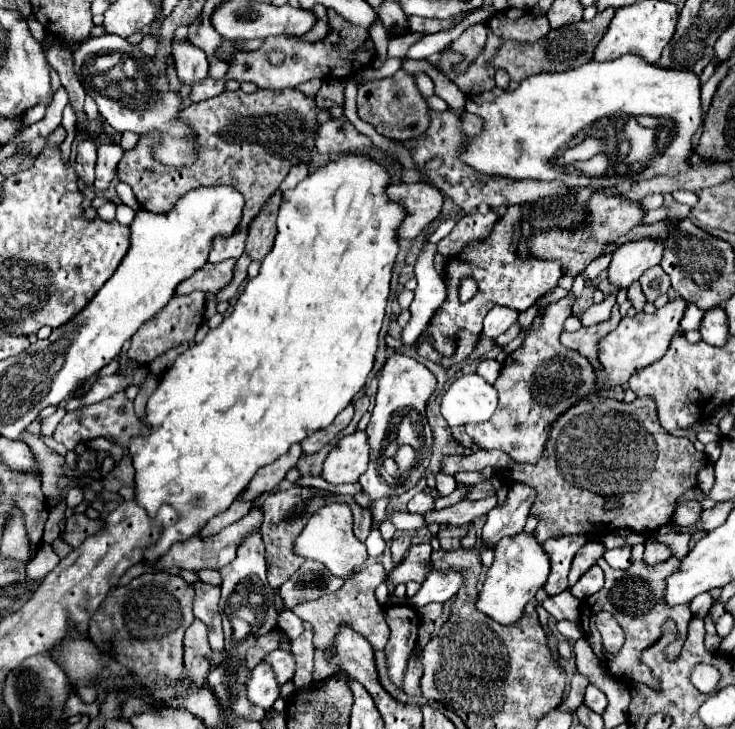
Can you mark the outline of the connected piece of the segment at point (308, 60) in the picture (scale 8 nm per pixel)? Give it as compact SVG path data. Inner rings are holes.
M328 10L328 18L330 18L330 32L324 40L314 42L314 44L306 44L294 38L284 38L284 36L270 36L260 50L256 52L240 52L236 54L236 58L230 62L228 74L214 82L212 78L206 78L202 84L198 84L198 88L192 88L190 92L190 100L192 102L200 102L200 100L208 100L214 96L220 96L222 92L226 92L226 82L236 80L236 82L254 82L258 88L292 88L298 86L306 80L312 80L314 76L318 78L348 78L356 72L360 72L362 68L366 68L368 64L372 64L376 50L374 50L374 42L368 38L368 32L364 28L356 28L350 22L346 22L344 18L340 18L334 10ZM270 52L282 52L286 58L280 66L270 64L268 54Z

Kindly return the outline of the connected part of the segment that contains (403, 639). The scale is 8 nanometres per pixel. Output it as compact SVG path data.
M408 604L386 606L384 616L386 616L386 622L388 622L390 630L392 630L390 640L388 640L386 648L384 648L386 664L388 664L388 670L390 670L392 682L396 686L402 686L406 660L408 660L408 656L412 654L412 650L416 646L420 616Z

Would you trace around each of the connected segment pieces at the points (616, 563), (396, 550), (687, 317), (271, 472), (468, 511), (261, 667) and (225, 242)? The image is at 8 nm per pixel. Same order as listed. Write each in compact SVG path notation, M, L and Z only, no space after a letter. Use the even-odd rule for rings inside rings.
M614 548L614 550L606 550L604 560L606 560L612 568L624 570L624 568L628 568L628 566L632 564L632 560L630 560L630 548Z
M396 536L396 538L394 538L394 542L392 542L392 546L390 546L394 566L400 566L400 564L402 564L404 554L406 554L408 548L410 548L410 542L412 542L410 536Z
M688 306L686 312L684 312L684 318L682 318L682 322L680 322L680 328L682 328L684 332L688 332L688 330L698 330L700 318L704 318L704 312L702 312L700 308L696 308L696 306Z
M296 444L296 446L292 446L292 450L288 450L288 454L284 454L284 458L278 458L276 462L272 462L272 464L268 464L268 466L260 468L260 470L254 474L252 482L248 484L246 494L242 494L242 500L254 500L254 498L260 496L262 492L274 492L276 486L278 486L278 482L286 476L286 472L288 472L290 468L296 466L296 462L300 460L302 454L304 454L304 452L302 452L302 446Z
M484 498L484 500L462 500L450 508L442 508L442 510L428 510L428 514L424 514L424 526L464 526L474 522L476 518L488 514L494 506L498 504L498 498Z
M260 662L254 670L250 670L246 692L248 692L248 700L254 706L260 706L264 710L272 708L274 700L280 696L280 686L266 662Z
M246 232L232 234L232 236L218 236L212 242L212 252L210 252L208 262L240 258L242 252L244 252L244 240L246 240Z

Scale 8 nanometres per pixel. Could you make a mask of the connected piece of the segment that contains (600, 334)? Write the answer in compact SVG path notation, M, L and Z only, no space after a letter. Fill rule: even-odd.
M616 304L612 308L612 318L608 322L602 322L598 326L590 326L590 328L580 328L578 332L562 332L560 336L560 342L570 348L570 350L576 350L580 352L582 356L586 356L592 364L596 364L596 346L600 342L600 338L604 338L606 334L610 334L612 330L616 330L618 322L620 322L620 306Z

